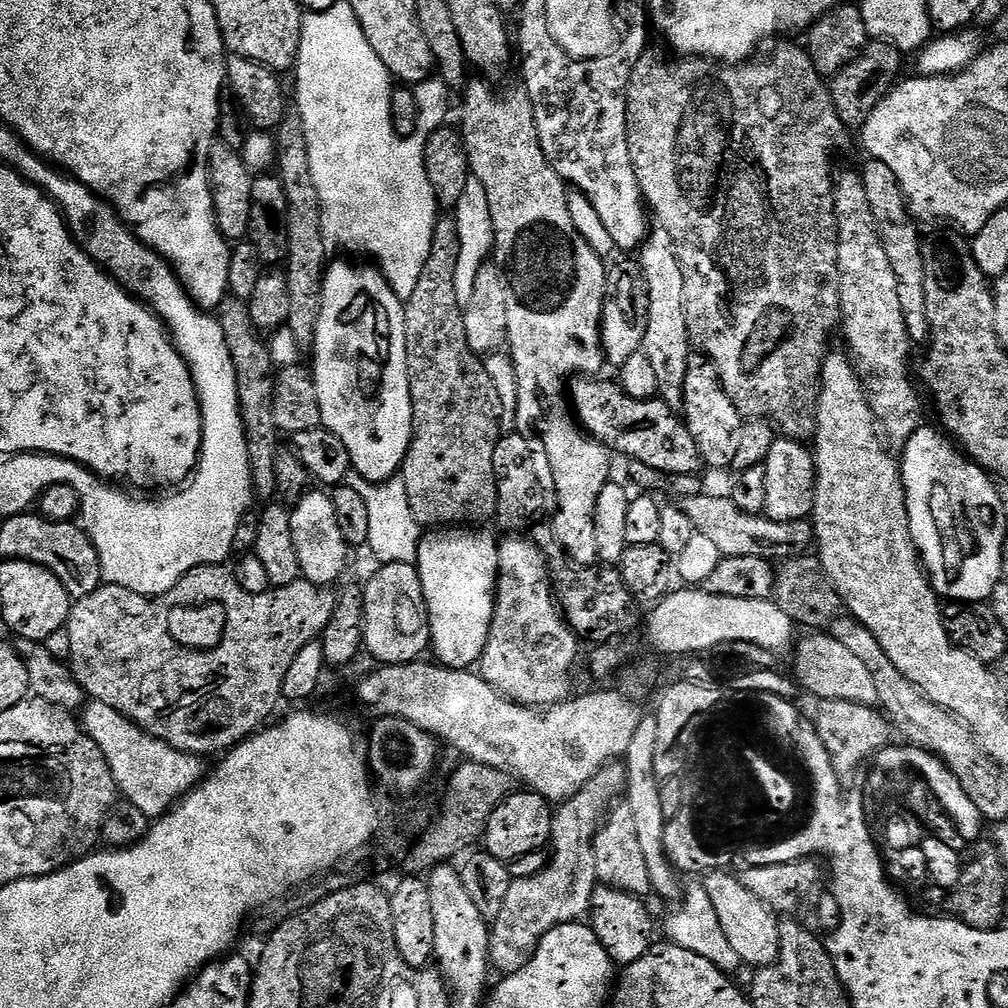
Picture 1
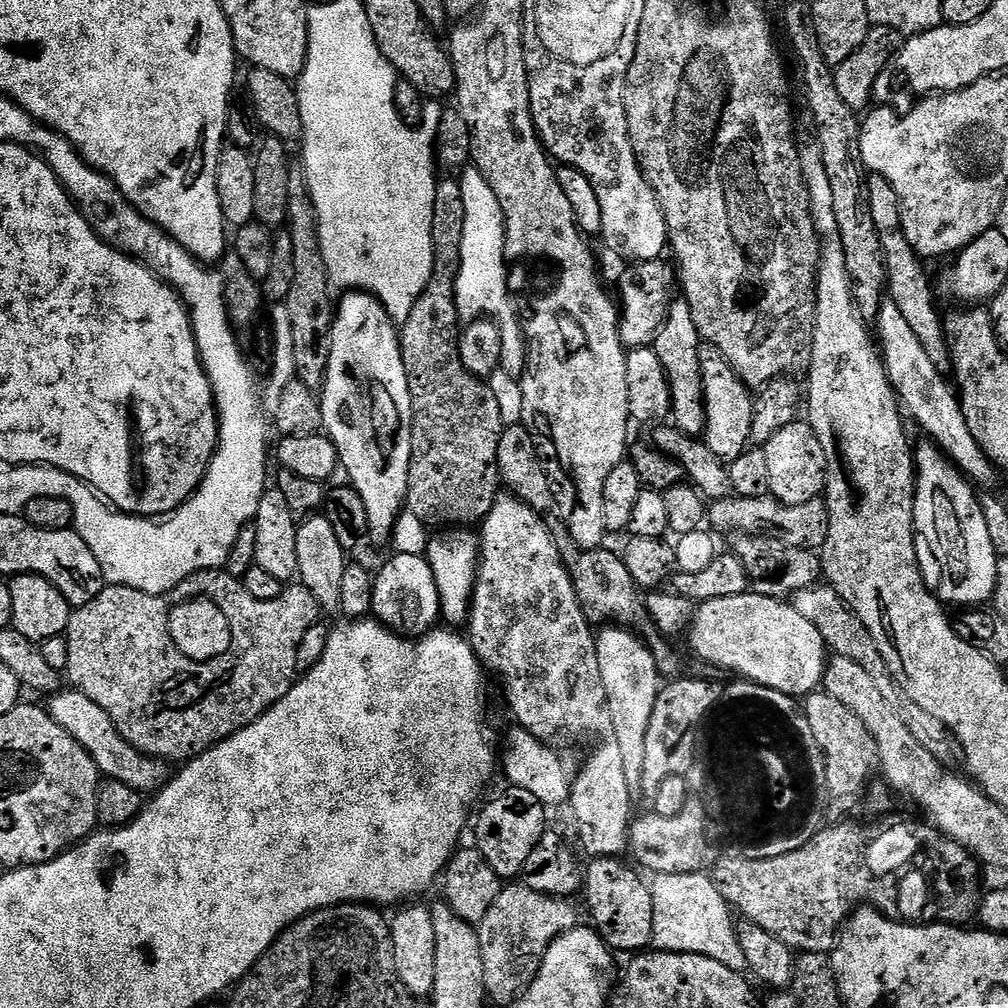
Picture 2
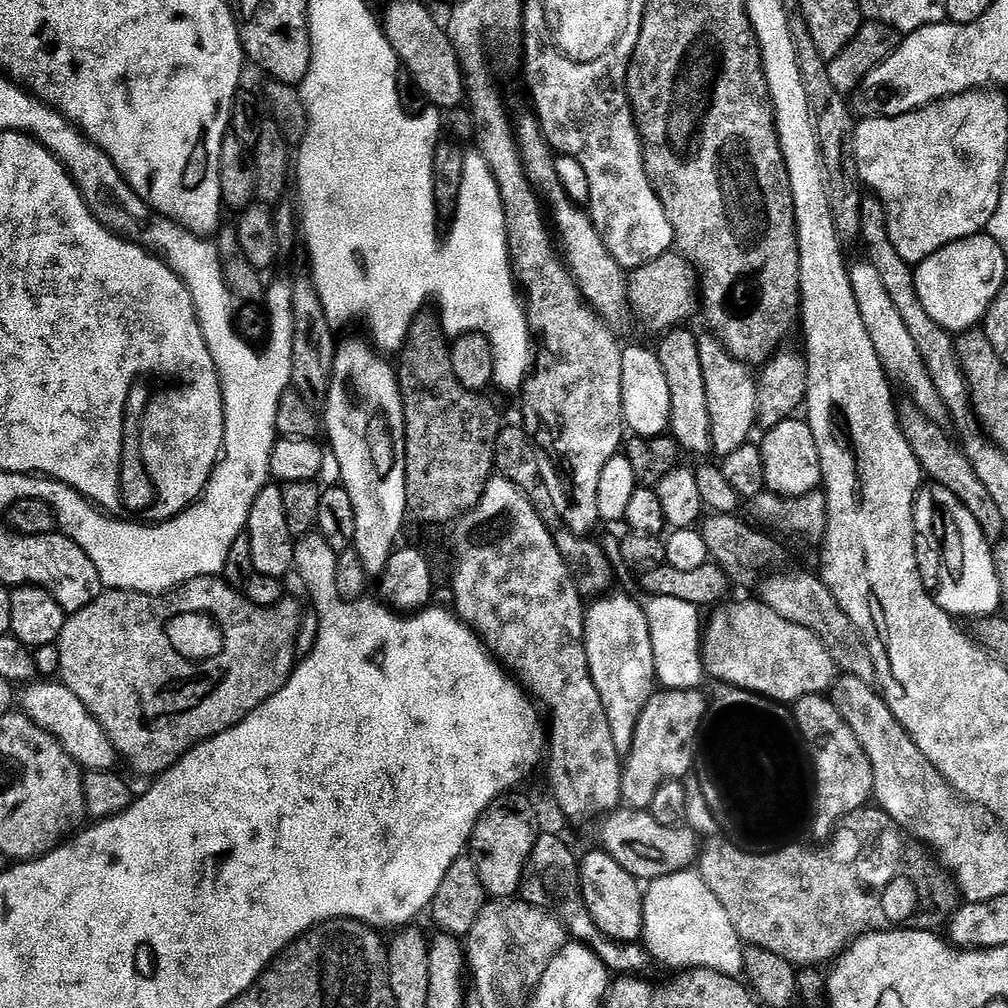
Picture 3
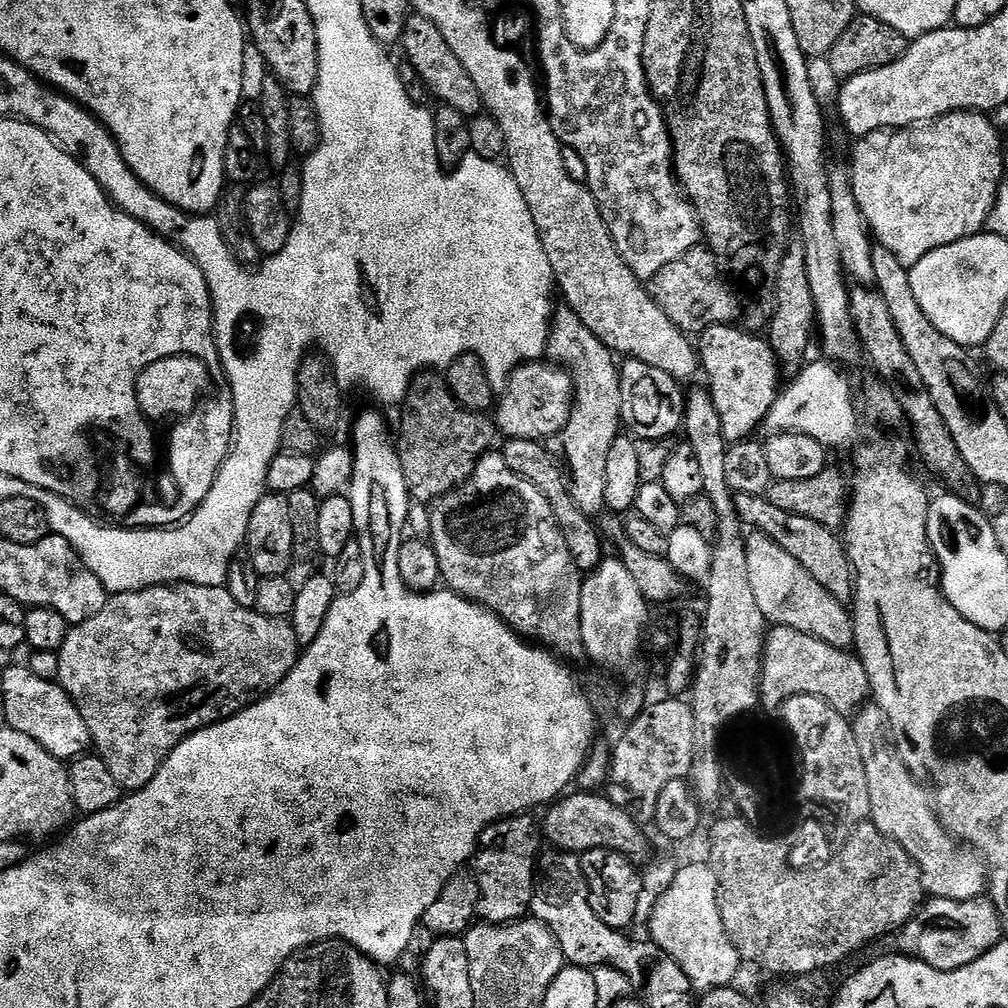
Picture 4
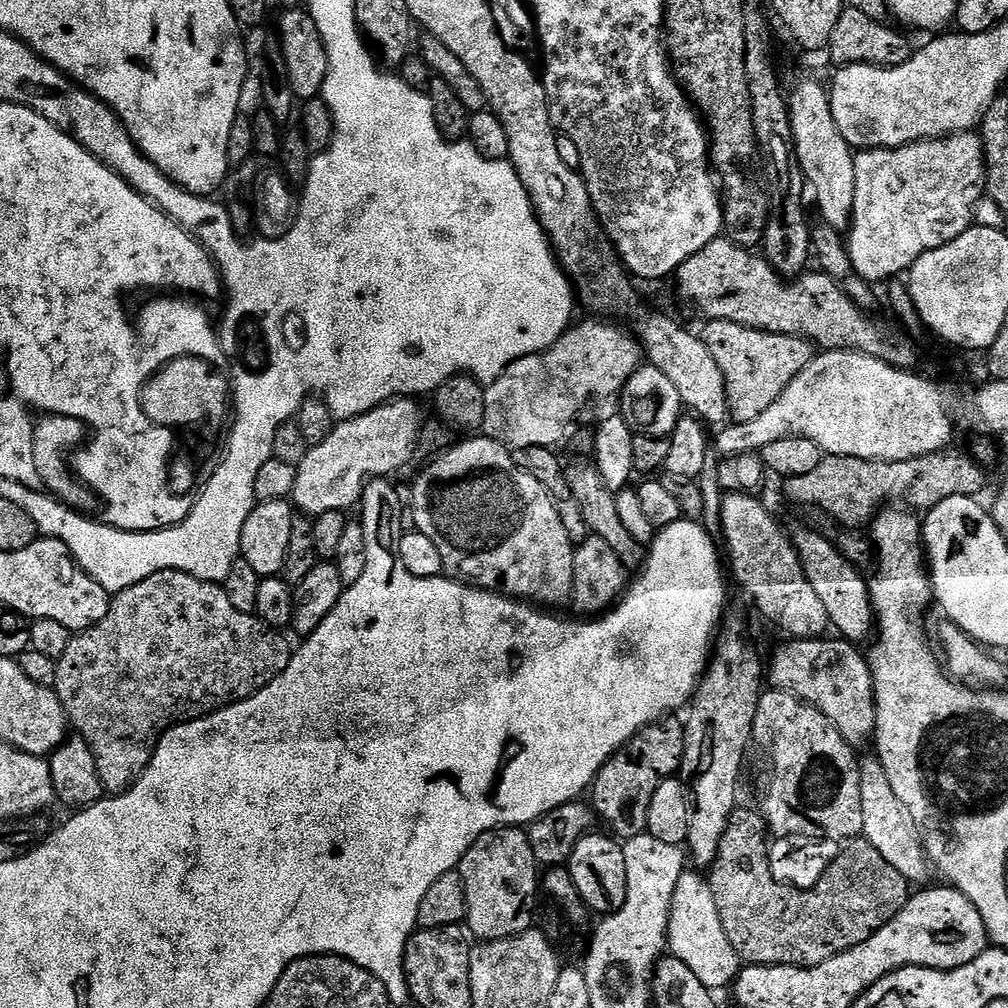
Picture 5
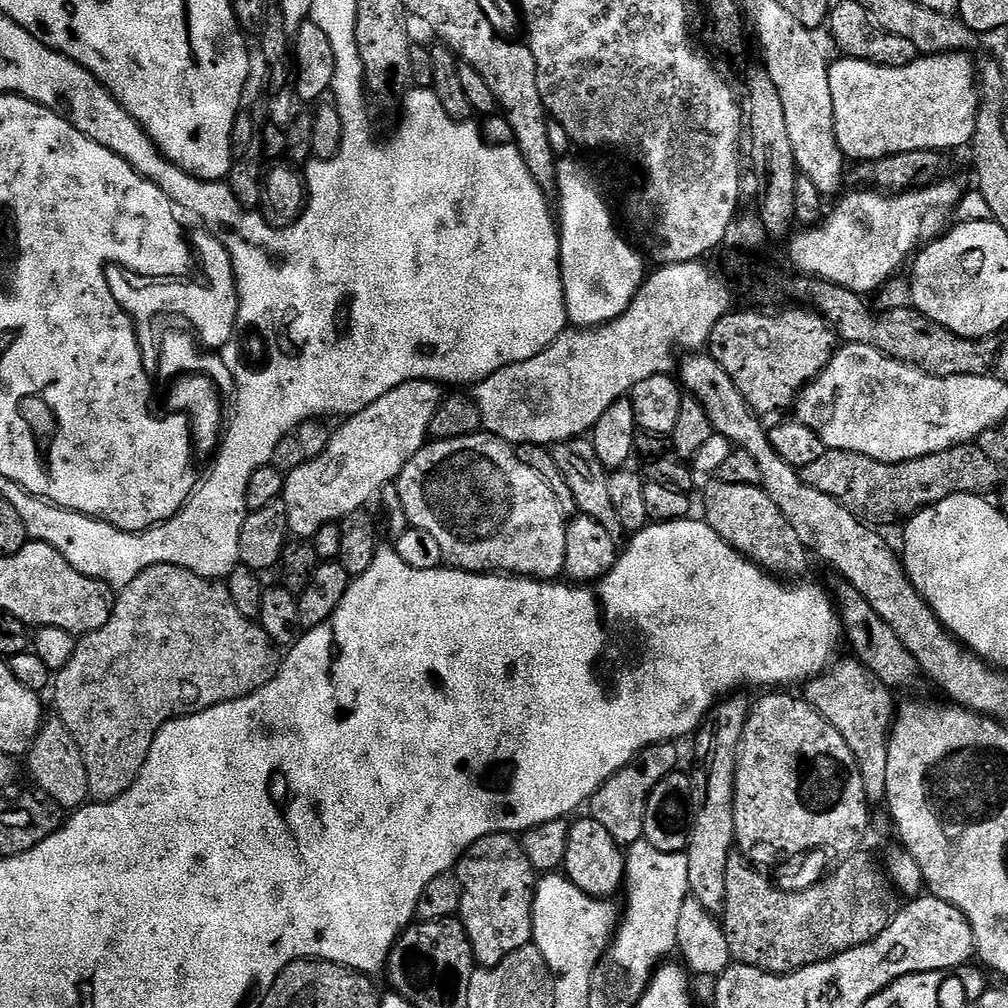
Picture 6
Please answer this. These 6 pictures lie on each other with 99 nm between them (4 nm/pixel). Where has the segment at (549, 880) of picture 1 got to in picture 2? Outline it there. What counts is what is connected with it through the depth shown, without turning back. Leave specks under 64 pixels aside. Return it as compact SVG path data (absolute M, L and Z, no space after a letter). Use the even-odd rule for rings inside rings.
M512 882L501 887L494 906L486 910L486 918L478 926L484 990L489 1001L496 1004L515 1005L520 993L532 983L540 969L540 959L546 950L564 932L577 927L576 912L567 899L551 894L543 896L530 890L523 882Z

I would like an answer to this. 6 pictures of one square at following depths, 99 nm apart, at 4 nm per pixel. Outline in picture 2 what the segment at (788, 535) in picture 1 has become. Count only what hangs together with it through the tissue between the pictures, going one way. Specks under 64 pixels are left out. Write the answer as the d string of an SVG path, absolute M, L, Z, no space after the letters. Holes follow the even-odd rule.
M733 494L711 501L706 508L706 520L709 525L713 524L711 527L717 533L732 532L742 536L784 540L786 546L798 546L811 552L823 549L830 530L828 506L823 499L802 502L802 506L786 506L770 494L762 498L742 498Z

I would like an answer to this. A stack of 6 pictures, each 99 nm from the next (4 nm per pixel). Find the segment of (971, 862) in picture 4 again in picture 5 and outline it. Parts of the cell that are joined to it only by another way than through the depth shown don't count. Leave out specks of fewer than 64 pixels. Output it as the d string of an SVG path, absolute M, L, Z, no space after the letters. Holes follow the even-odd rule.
M875 758L860 760L860 785L862 786L863 839L868 840L870 846L874 846L874 850L878 850L878 854L882 854L882 858L886 858L886 862L890 862L890 866L894 866L894 870L898 870L898 874L902 874L902 878L906 878L913 885L923 885L927 881L924 879L927 878L928 872L930 876L930 865L924 854L921 833L910 818L910 814L898 802L894 790L890 790L890 778L886 778L886 770L882 770L879 760Z

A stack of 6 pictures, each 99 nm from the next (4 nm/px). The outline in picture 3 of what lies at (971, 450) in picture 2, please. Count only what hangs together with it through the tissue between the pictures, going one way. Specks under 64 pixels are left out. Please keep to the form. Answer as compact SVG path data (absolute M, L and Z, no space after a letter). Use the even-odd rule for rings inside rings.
M861 258L848 269L850 286L854 286L854 298L858 298L858 314L862 314L862 322L866 322L866 334L870 334L870 342L874 342L874 350L878 350L878 358L887 372L897 383L904 382L908 387L907 395L924 411L927 416L940 418L945 415L944 403L934 390L934 382L922 356L918 354L918 346L914 346L914 338L910 338L910 330L906 330L906 322L902 322L902 314L898 314L898 306L886 294L886 286L878 270L874 270L872 261Z

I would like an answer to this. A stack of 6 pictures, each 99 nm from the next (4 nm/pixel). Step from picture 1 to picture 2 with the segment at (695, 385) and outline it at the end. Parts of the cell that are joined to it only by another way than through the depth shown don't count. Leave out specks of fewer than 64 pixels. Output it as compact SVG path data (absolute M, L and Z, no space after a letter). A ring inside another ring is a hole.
M701 343L698 362L702 372L706 418L702 439L706 446L710 446L710 454L714 454L714 458L731 462L743 452L747 452L750 447L751 410L754 396L736 377L730 362L726 362L724 355L714 345Z

